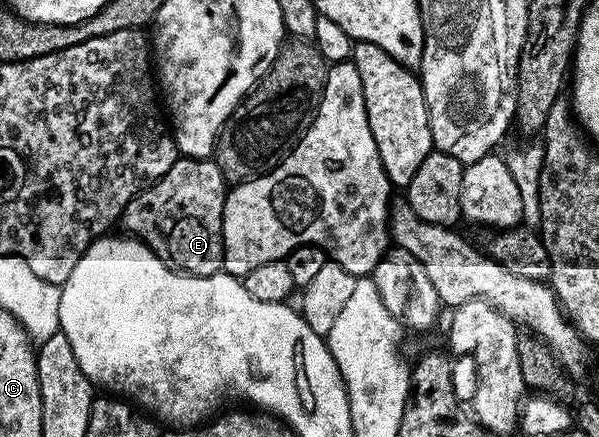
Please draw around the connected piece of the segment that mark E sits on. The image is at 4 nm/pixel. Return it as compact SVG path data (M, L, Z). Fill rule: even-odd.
M181 156L170 167L170 171L166 171L166 175L162 175L158 180L152 182L151 185L145 185L142 192L134 199L130 199L130 203L124 209L122 218L123 232L131 235L135 240L141 241L148 250L154 255L158 255L158 259L162 259L165 265L170 269L176 270L177 273L188 273L192 277L209 277L215 273L221 272L224 267L224 198L226 196L226 182L222 171L216 166L215 160L205 159L203 157L185 157Z

